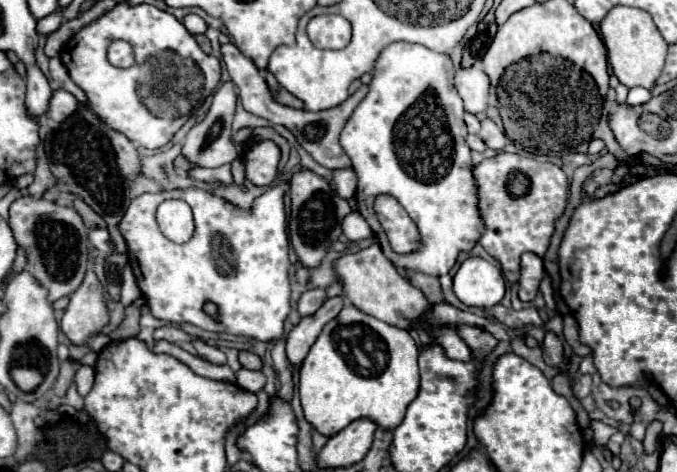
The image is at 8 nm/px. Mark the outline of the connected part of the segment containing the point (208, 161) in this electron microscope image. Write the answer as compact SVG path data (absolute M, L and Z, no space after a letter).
M226 81L214 95L212 107L208 109L206 117L202 123L194 125L188 135L186 141L182 143L182 155L198 167L220 167L226 163L232 163L238 157L238 151L232 143L232 117L234 117L234 107L236 107L236 87L232 85L232 81Z

